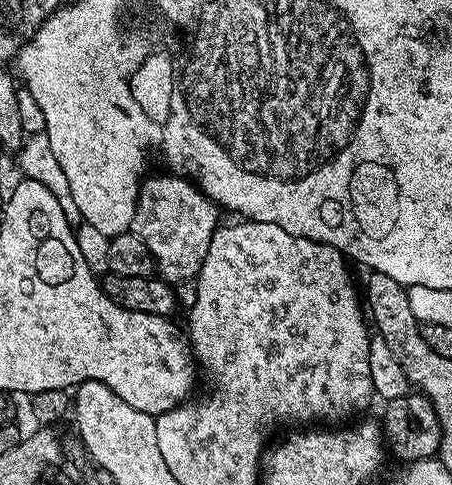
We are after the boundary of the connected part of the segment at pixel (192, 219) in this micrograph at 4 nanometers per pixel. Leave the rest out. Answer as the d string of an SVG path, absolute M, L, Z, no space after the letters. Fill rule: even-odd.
M176 175L146 176L137 194L137 210L132 232L140 233L153 256L153 264L162 281L192 282L207 259L211 235L219 227L219 206L192 181Z

